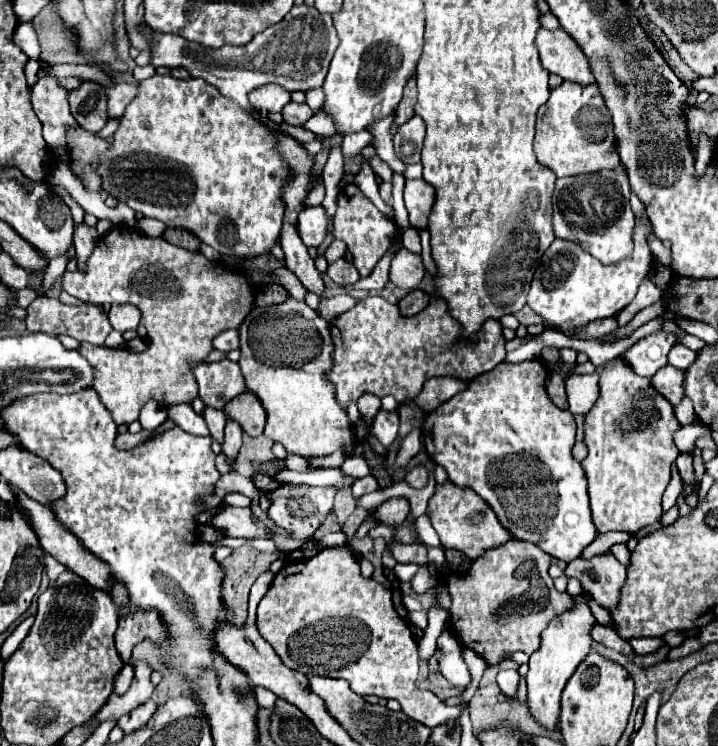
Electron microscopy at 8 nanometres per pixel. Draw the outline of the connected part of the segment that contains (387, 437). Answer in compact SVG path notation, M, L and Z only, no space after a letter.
M379 409L377 415L373 417L373 423L371 423L371 433L377 435L377 439L389 447L393 443L393 439L397 437L397 431L399 431L399 417L397 417L397 411L385 411L385 409Z

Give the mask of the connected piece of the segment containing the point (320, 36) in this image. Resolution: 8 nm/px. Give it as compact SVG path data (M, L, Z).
M307 5L293 7L285 15L283 21L279 21L277 25L269 27L267 31L255 35L251 43L241 45L241 47L233 47L233 45L223 45L219 49L203 47L195 41L181 39L181 35L155 31L147 23L143 23L139 29L149 43L153 67L167 65L167 67L187 69L191 77L203 79L205 83L217 87L221 91L221 95L235 101L257 123L261 123L257 119L257 111L247 101L247 95L251 91L255 91L257 87L265 85L265 83L273 83L275 77L287 77L289 93L321 87L323 79L327 75L331 57L339 43L331 15L319 13L315 7L307 7Z

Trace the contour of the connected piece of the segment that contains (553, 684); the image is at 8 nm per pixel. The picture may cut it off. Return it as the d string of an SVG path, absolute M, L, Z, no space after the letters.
M585 589L581 595L573 597L573 607L549 623L545 633L541 633L541 647L529 659L527 705L533 717L549 729L555 729L559 721L559 699L567 679L577 669L577 663L581 663L581 659L585 659L585 655L591 651L591 629L597 621L589 609L589 599L591 595Z

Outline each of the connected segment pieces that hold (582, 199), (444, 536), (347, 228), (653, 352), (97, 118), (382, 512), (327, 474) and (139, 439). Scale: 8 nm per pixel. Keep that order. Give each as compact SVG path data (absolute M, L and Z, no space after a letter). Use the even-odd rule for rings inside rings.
M621 167L611 171L597 171L589 175L577 175L569 179L557 179L555 191L553 191L553 231L555 237L567 239L583 247L587 253L591 253L595 259L599 259L603 265L613 265L623 259L629 259L633 255L633 227L635 217L631 211L631 191L629 181L625 179L625 171Z
M449 479L445 483L435 485L435 493L429 499L427 513L425 513L433 525L433 529L439 533L441 545L445 549L455 549L465 553L471 561L479 559L485 551L501 547L503 543L511 541L513 535L509 529L501 525L495 511L489 507L485 499L481 499L473 489L461 489L453 485Z
M349 183L341 189L337 197L337 213L333 219L333 237L347 243L349 253L353 255L353 263L359 269L361 277L371 275L375 265L381 261L381 257L391 249L391 245L397 241L397 225L393 219L383 215L361 191L355 183Z
M657 331L653 335L643 337L641 341L637 341L621 357L637 371L637 375L653 377L661 367L667 365L667 353L673 343L677 343L677 337L673 333Z
M83 81L83 85L69 95L71 115L75 121L89 129L99 131L107 123L107 93L99 83Z
M393 497L385 503L381 503L377 507L377 511L373 513L375 521L379 521L381 525L387 525L391 529L399 527L409 515L409 501L405 497Z
M339 468L316 470L309 473L284 470L272 479L284 483L307 484L311 486L334 486L338 490L351 487L356 480L343 475Z
M141 431L141 433L137 433L137 435L133 435L133 433L123 433L123 435L119 435L117 437L117 447L121 447L121 449L131 449L131 447L135 447L135 445L141 445L141 443L145 443L147 439L149 439L149 431Z

